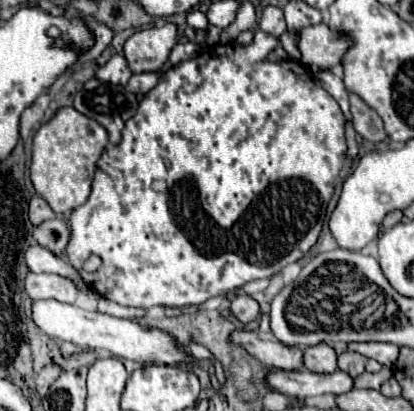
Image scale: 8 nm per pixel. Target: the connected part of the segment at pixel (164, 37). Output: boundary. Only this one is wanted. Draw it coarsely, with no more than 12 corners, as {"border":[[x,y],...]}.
{"border":[[173,23],[131,35],[123,55],[131,73],[161,69],[175,43]]}

